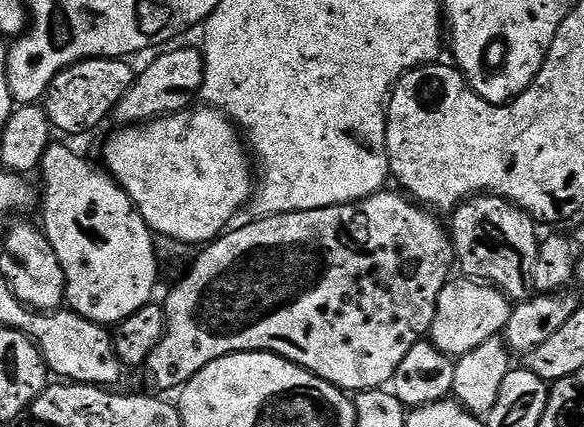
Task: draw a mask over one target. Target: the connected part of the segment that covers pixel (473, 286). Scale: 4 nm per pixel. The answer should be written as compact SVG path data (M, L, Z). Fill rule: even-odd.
M476 279L460 280L450 280L443 291L439 291L435 319L428 332L433 346L454 359L467 355L467 351L475 351L479 343L487 343L487 339L504 334L505 324L513 313L513 305L500 289Z

